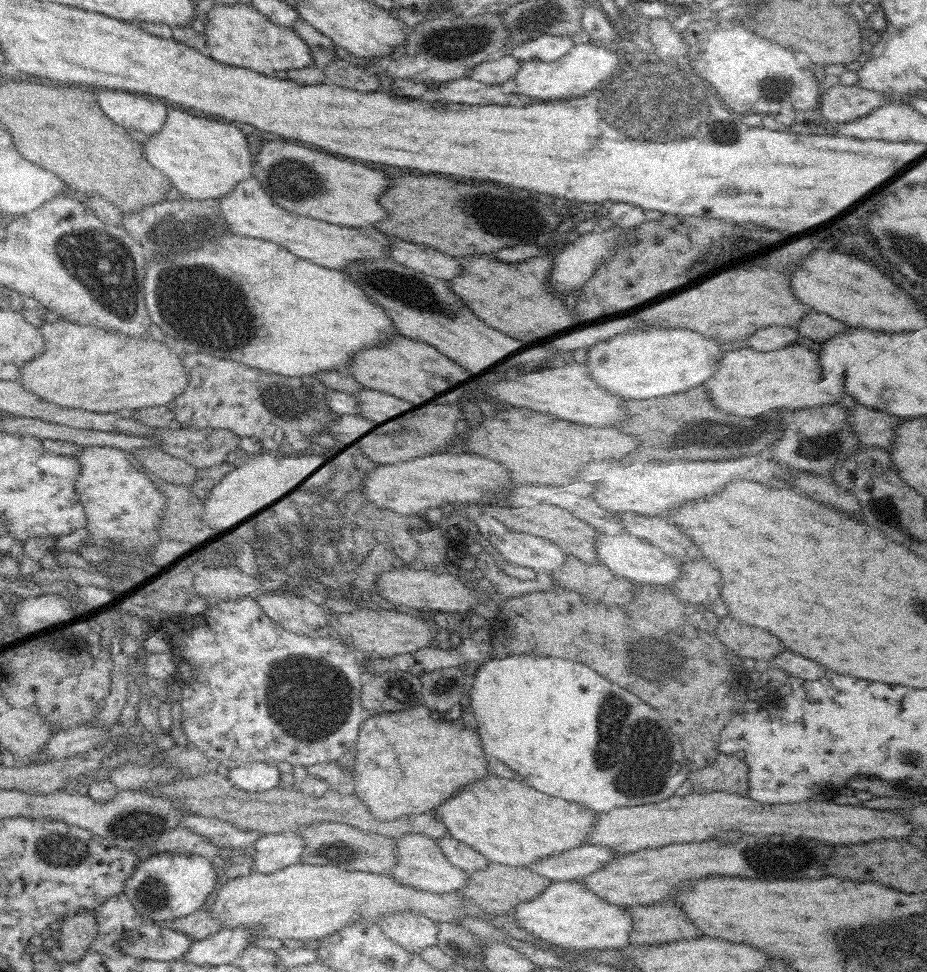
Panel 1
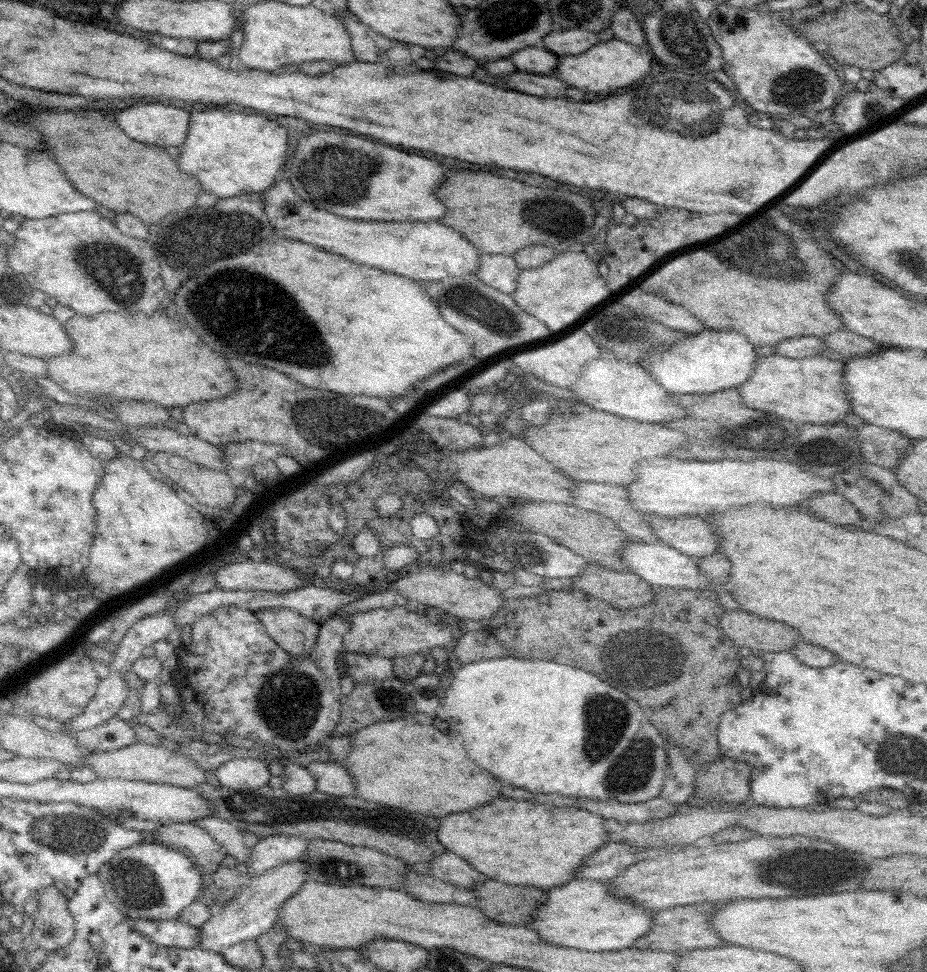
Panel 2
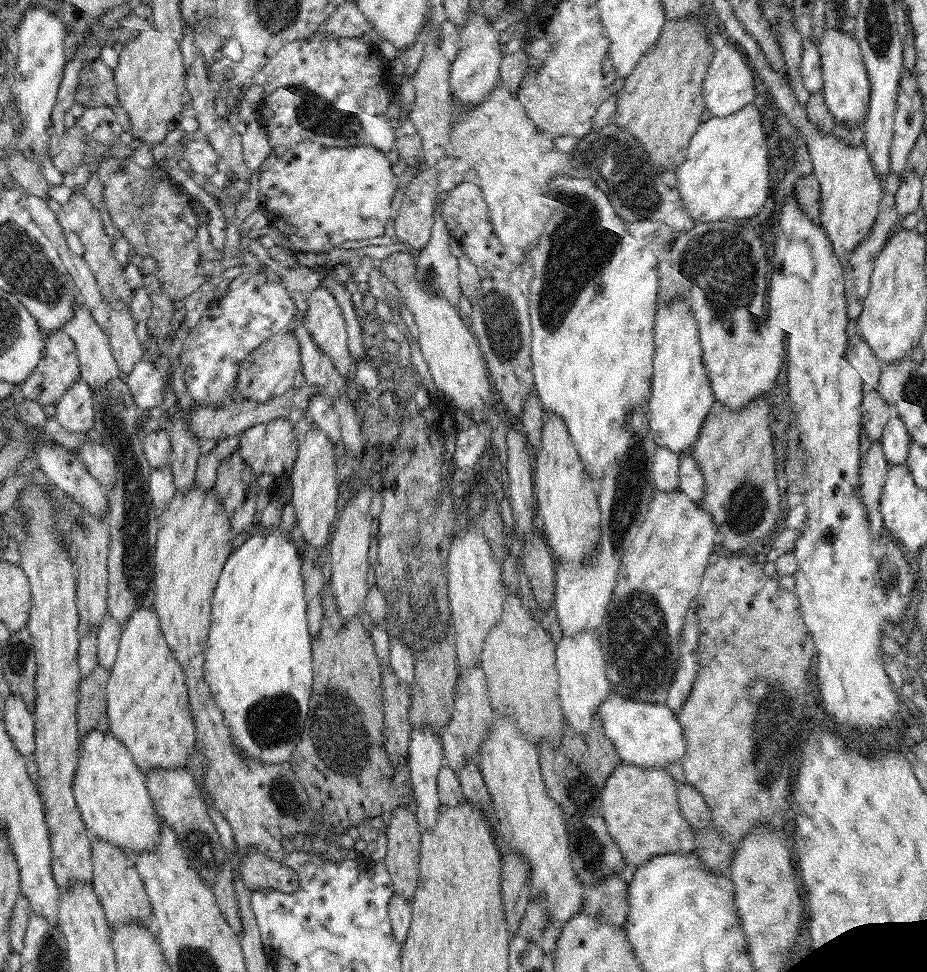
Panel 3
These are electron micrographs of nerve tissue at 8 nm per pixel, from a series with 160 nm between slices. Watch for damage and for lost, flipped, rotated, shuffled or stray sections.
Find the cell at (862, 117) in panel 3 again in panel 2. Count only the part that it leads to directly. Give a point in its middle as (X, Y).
(209, 20)

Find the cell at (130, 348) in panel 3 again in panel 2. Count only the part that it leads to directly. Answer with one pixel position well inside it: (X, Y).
(141, 762)

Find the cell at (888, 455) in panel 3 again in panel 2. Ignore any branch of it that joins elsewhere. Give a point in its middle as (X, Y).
(540, 60)

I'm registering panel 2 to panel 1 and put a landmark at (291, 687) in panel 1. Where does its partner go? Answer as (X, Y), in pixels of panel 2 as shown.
(264, 687)

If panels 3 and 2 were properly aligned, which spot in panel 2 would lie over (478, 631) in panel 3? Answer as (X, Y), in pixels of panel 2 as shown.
(590, 485)

